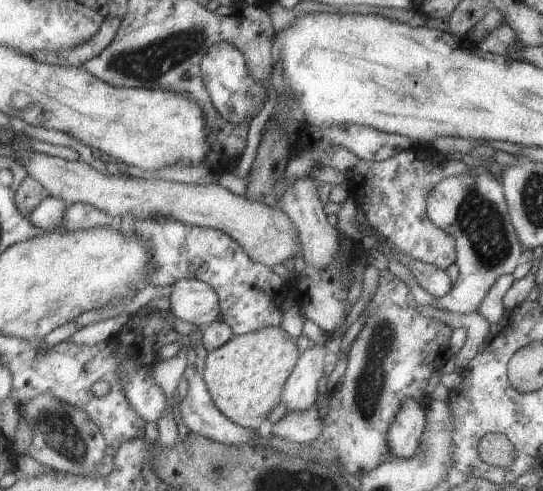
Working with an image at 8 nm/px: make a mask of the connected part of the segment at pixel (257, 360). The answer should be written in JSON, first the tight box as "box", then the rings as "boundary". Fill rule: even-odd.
{"box":[204,326,301,429],"boundary":[[[283,326],[235,336],[227,345],[210,352],[204,377],[217,405],[233,421],[259,429],[284,401],[285,386],[300,363],[301,349],[297,338]]]}

